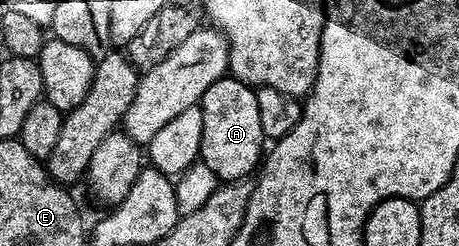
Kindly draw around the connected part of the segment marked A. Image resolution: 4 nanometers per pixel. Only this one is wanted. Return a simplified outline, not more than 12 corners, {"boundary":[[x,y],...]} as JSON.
{"boundary":[[223,77],[200,106],[198,150],[220,181],[264,159],[255,88]]}

